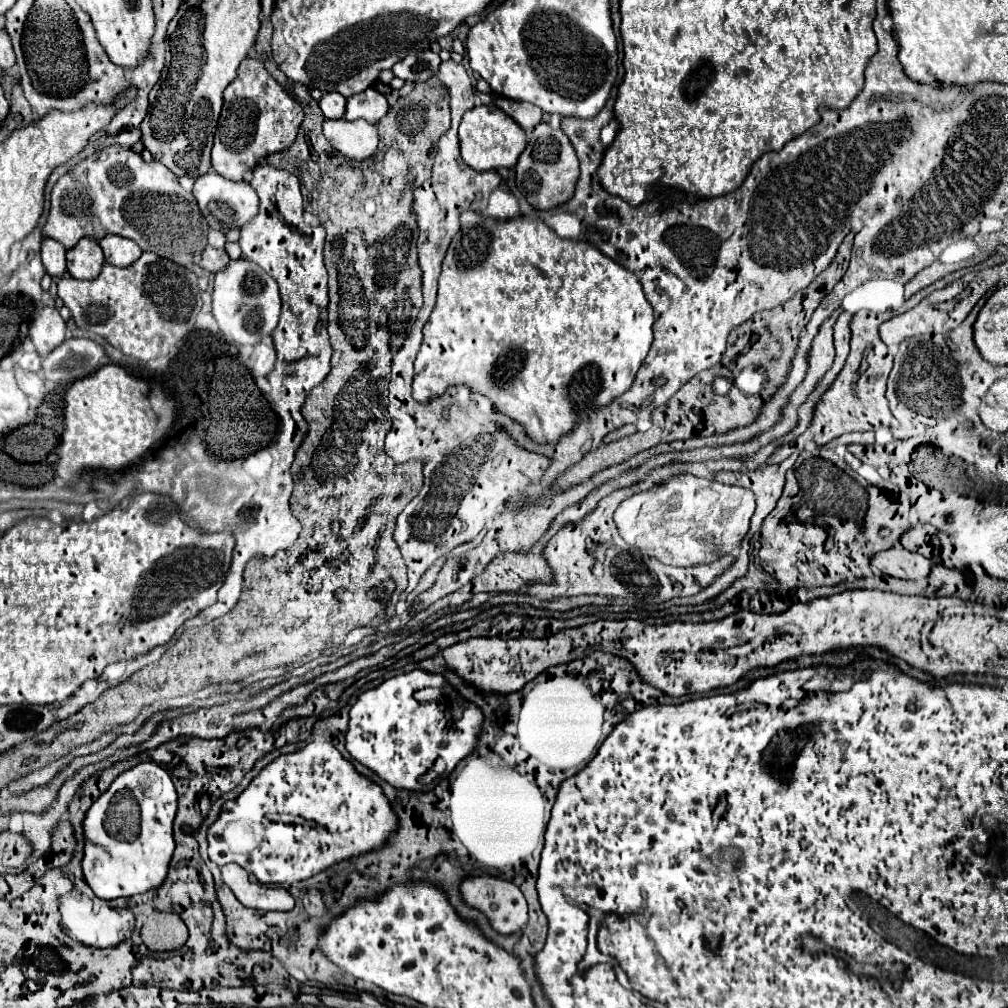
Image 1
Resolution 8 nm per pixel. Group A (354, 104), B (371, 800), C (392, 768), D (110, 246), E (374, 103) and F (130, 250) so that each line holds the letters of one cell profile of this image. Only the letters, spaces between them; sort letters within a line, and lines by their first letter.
A E
B
C
D F

